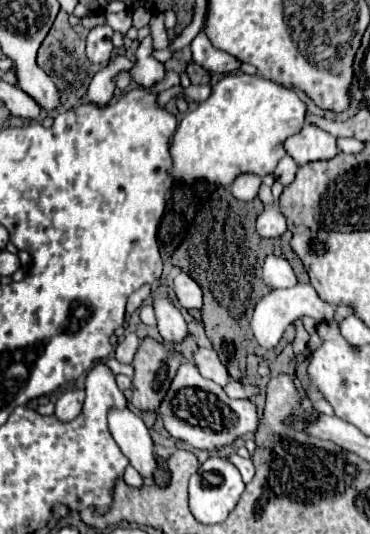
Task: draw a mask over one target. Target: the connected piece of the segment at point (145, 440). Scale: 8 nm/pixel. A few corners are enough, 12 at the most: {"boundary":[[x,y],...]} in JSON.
{"boundary":[[112,409],[108,427],[130,465],[152,479],[150,431],[130,409]]}

